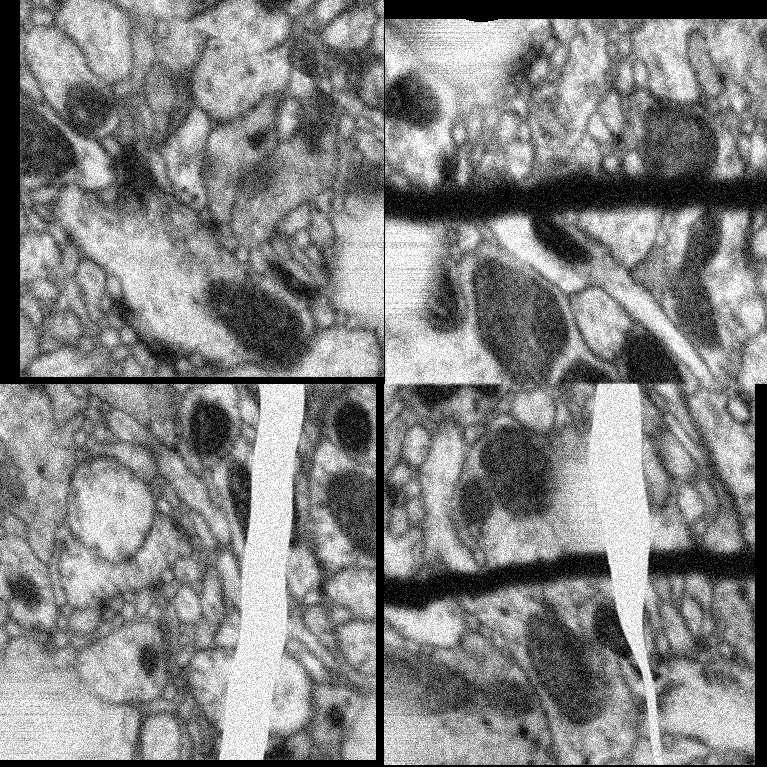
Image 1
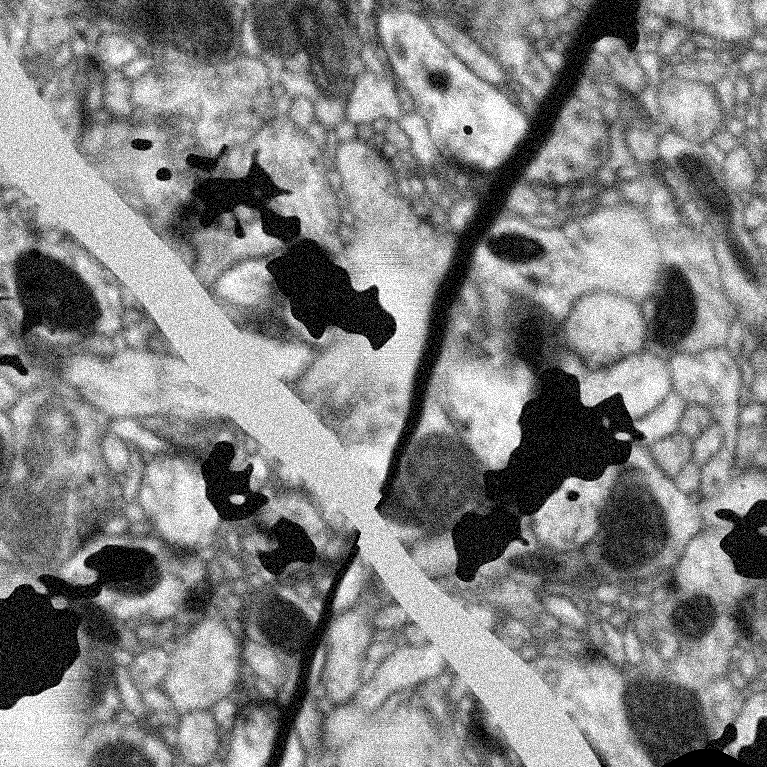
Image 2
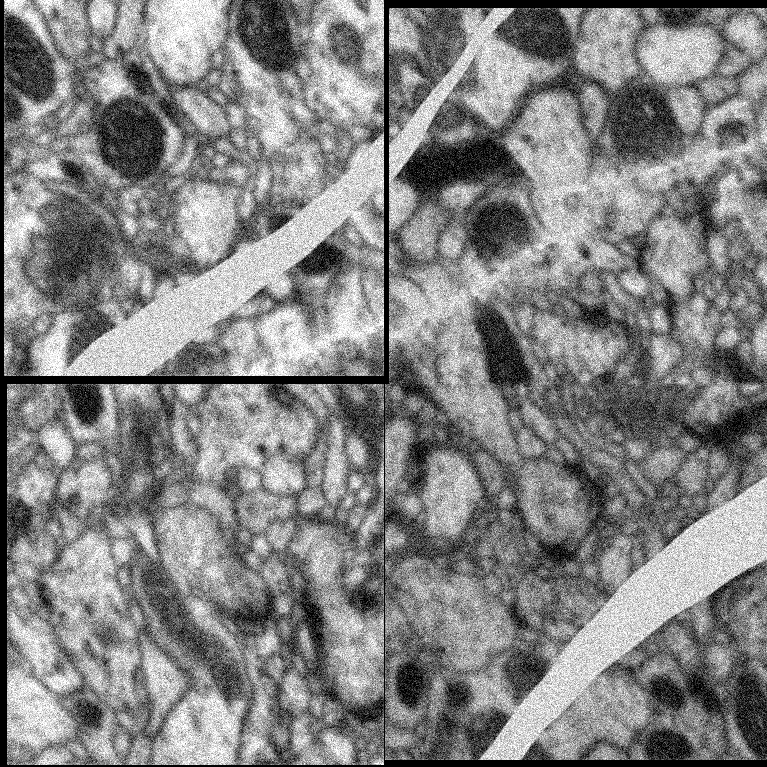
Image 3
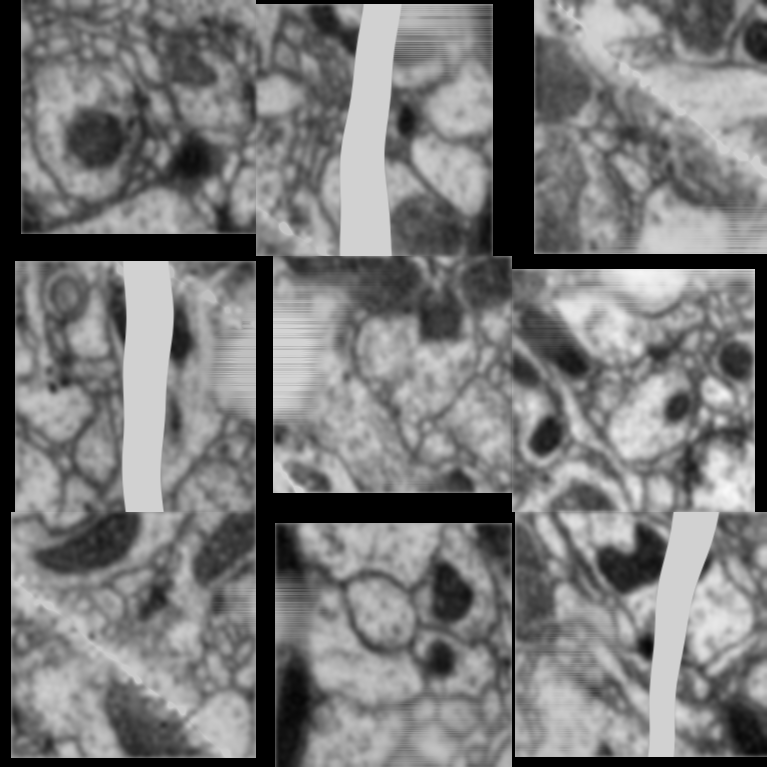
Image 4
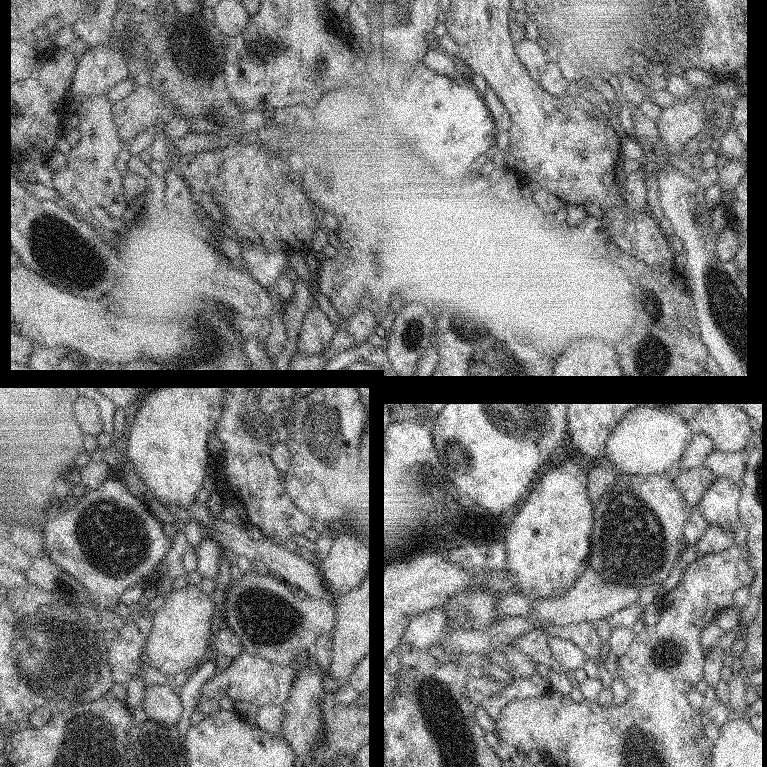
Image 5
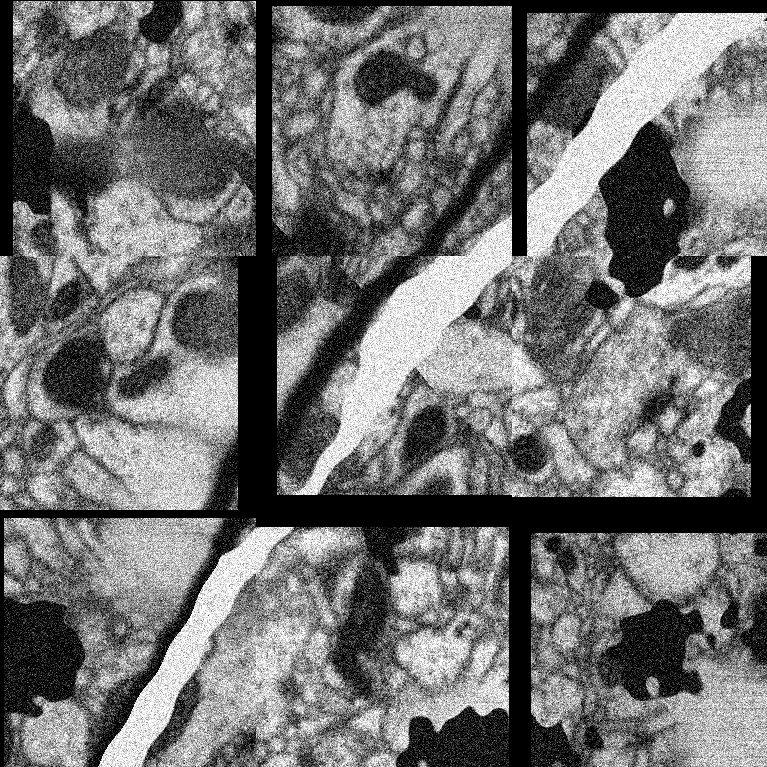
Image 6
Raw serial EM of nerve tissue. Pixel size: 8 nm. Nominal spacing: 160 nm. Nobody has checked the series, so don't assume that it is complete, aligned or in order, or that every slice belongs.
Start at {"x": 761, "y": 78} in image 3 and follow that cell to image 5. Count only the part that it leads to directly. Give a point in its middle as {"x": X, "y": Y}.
{"x": 729, "y": 465}

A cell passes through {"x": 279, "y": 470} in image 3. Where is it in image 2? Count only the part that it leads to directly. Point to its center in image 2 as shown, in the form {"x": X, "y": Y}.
{"x": 374, "y": 97}

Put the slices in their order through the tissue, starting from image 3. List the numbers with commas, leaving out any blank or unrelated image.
3, 5, 2, 4, 6, 1

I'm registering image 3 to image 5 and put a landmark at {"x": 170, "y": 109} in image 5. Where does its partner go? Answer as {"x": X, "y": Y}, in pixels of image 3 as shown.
{"x": 126, "y": 478}

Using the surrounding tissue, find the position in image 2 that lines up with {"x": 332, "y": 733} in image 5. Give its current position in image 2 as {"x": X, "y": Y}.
{"x": 339, "y": 734}

